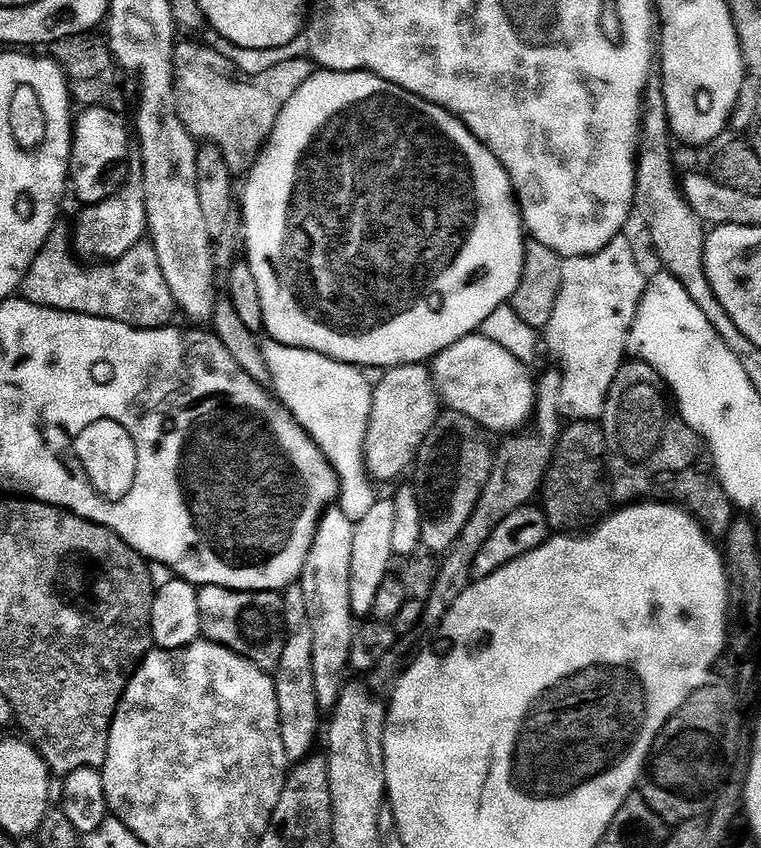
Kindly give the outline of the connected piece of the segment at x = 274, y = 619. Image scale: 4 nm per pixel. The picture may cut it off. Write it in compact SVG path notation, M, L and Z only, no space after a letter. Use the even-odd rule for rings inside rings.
M213 584L201 587L198 591L198 610L200 611L200 631L203 639L211 640L214 644L220 644L223 648L229 648L230 651L236 652L239 656L244 656L248 660L251 660L253 664L257 664L259 668L265 670L275 670L280 666L280 659L284 653L284 646L286 643L285 633L282 631L282 624L280 628L280 599L281 597L274 592L232 592L228 588L219 588ZM256 623L252 628L252 644L248 644L248 624Z

